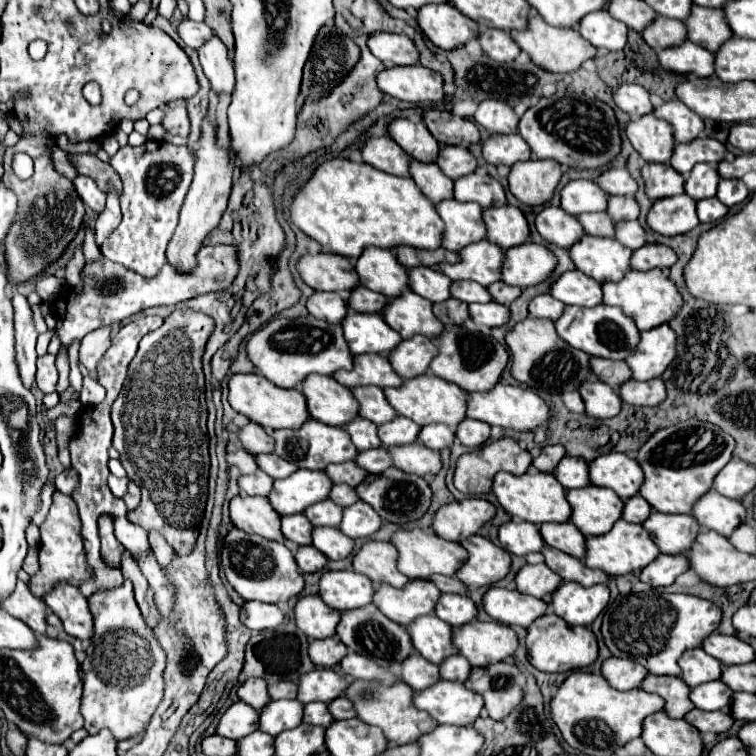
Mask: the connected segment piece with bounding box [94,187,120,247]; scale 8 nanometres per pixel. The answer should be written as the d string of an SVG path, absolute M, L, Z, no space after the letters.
M110 187L110 191L108 191L108 201L106 201L106 209L98 215L96 225L94 225L96 245L100 247L118 225L120 225L120 199L118 199L116 191Z

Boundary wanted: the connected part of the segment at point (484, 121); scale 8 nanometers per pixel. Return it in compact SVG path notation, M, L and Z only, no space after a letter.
M482 101L474 113L474 121L494 133L516 133L520 117L504 101Z

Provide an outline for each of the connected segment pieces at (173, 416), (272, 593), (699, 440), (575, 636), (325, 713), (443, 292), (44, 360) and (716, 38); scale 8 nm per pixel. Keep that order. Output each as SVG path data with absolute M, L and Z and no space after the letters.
M184 307L170 313L160 329L150 331L142 337L138 353L128 367L122 391L112 405L114 449L120 453L120 463L124 465L128 479L142 487L142 501L134 511L128 511L128 521L144 527L146 531L162 533L162 537L176 551L176 555L186 555L194 549L208 497L210 455L202 355L212 331L214 319L200 311Z
M232 529L220 547L220 561L224 575L240 597L258 599L264 603L284 603L290 597L300 595L304 589L304 575L298 571L294 555L278 541L268 541L260 535L248 535L240 529Z
M688 419L656 431L636 455L636 461L646 475L640 495L650 501L656 511L690 513L692 505L712 487L714 477L732 459L734 449L736 441L728 433L714 423L698 419Z
M546 613L544 617L538 617L538 621L532 623L532 627L528 629L526 647L530 653L530 663L538 671L546 673L566 673L582 669L592 665L598 657L596 635L588 627L570 627L562 617L556 617L554 613Z
M308 703L304 707L304 723L328 727L328 725L334 723L334 717L330 715L326 703Z
M432 267L410 269L410 289L428 299L430 303L440 303L450 299L452 297L450 283L452 281L444 273Z
M42 355L36 361L36 385L42 393L54 393L58 383L58 371L54 365L54 355Z
M694 5L690 17L686 19L686 27L688 27L688 39L712 53L716 53L720 45L732 37L732 29L728 27L722 9L708 9Z

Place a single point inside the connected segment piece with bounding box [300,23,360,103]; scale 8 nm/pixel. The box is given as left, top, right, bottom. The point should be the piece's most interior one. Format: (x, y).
(334, 55)

